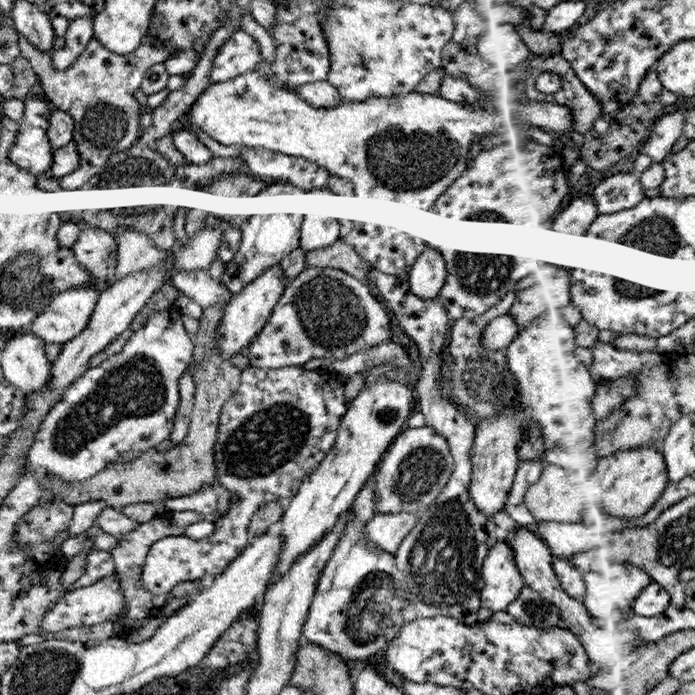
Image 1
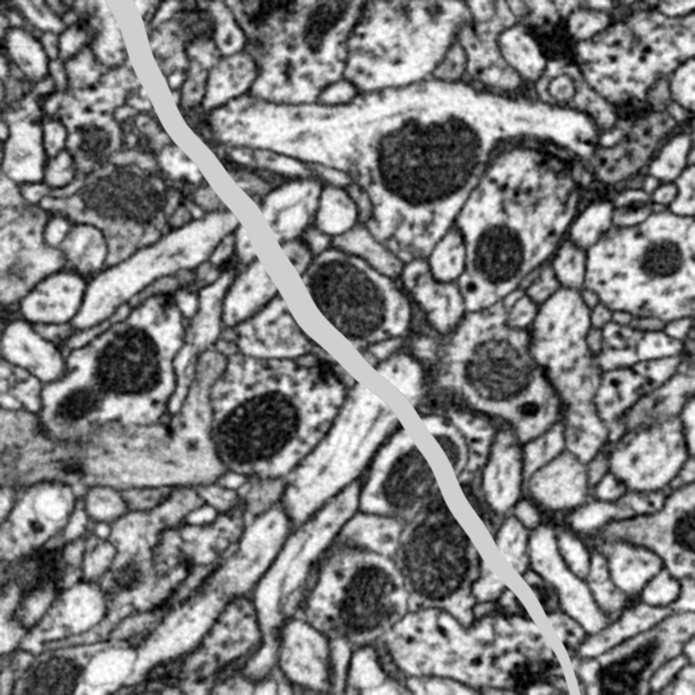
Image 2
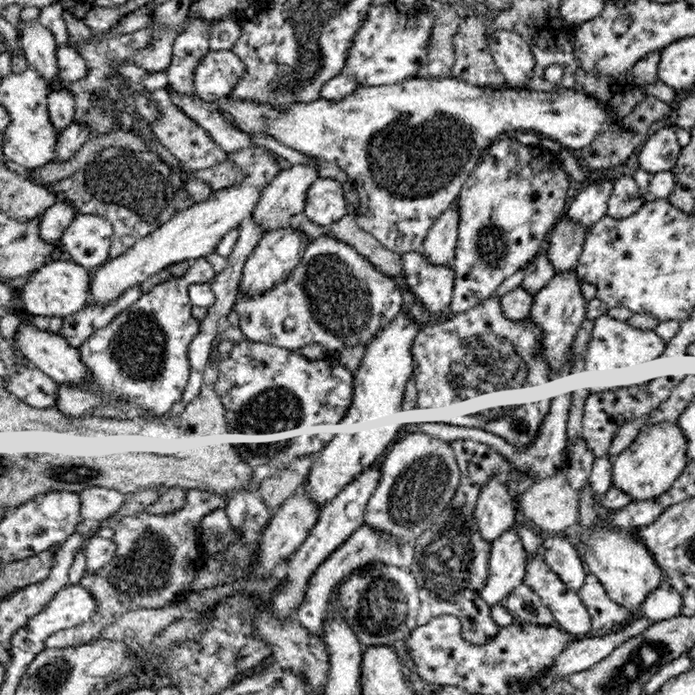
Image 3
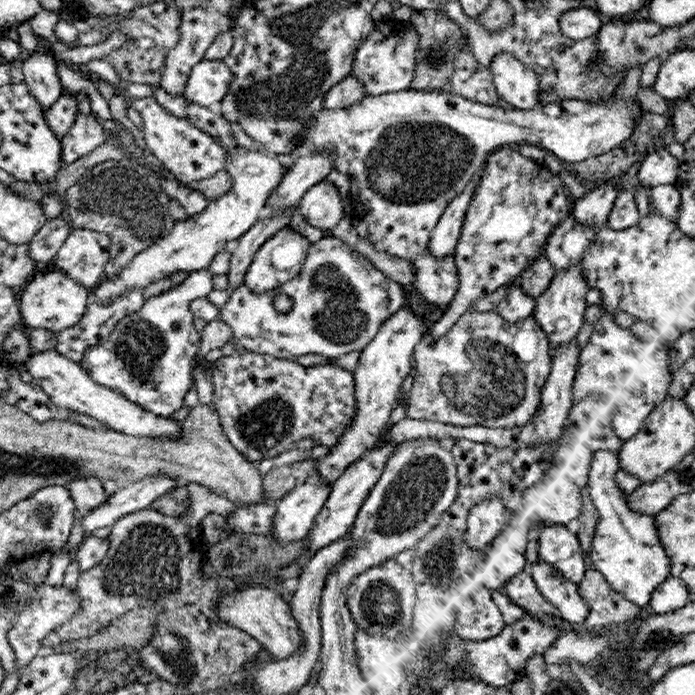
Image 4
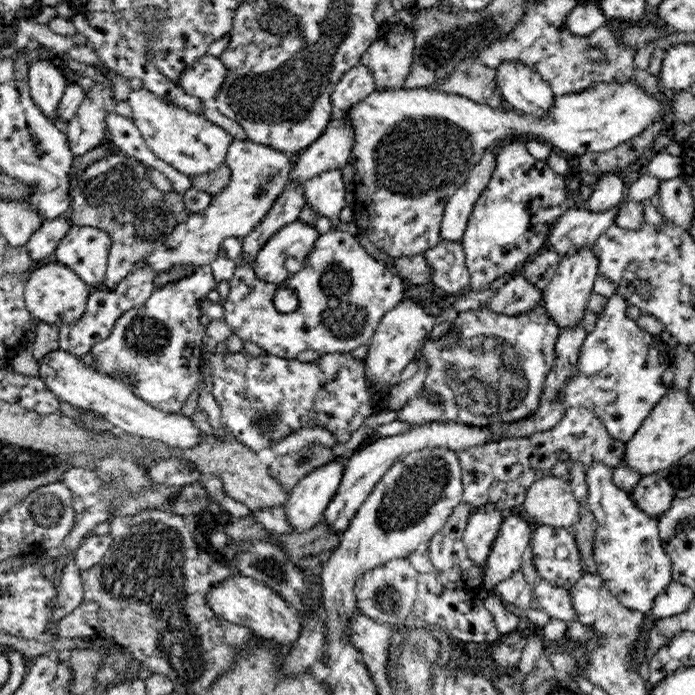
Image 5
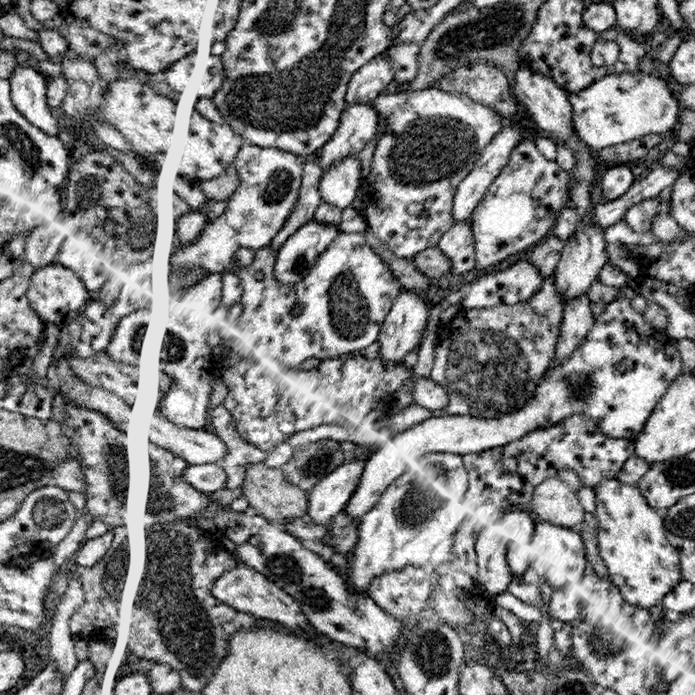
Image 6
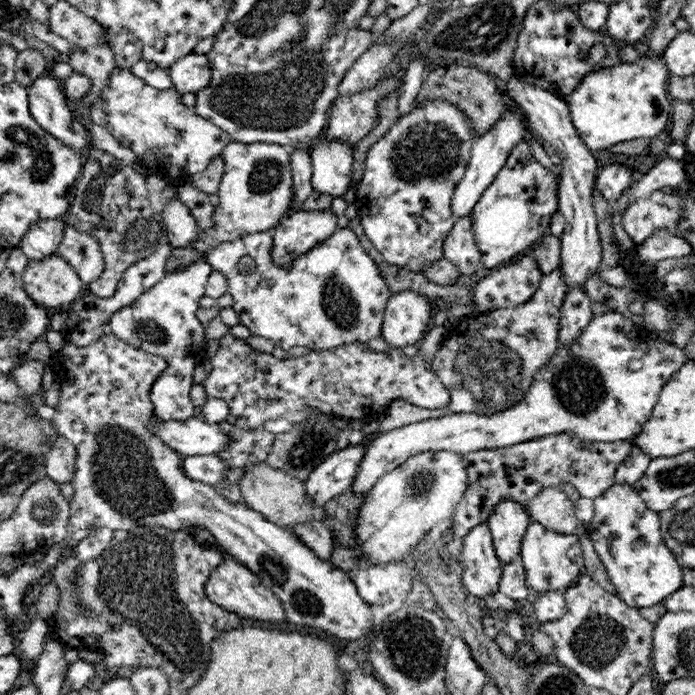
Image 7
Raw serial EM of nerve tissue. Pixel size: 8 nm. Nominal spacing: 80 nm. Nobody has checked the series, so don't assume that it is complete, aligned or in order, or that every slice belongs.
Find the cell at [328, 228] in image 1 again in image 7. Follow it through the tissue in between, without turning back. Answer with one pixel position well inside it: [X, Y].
[332, 161]

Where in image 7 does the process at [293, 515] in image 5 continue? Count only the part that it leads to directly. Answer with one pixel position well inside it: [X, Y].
[336, 474]

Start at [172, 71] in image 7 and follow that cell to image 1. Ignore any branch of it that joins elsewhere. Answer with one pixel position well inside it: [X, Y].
[241, 54]

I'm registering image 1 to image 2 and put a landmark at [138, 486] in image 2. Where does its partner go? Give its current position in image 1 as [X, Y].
[140, 503]

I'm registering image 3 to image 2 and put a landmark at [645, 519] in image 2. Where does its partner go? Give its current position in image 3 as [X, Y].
[640, 534]

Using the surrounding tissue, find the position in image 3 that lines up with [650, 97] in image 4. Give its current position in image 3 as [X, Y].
[652, 81]

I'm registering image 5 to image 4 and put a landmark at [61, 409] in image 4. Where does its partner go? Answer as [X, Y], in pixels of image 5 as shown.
[64, 406]

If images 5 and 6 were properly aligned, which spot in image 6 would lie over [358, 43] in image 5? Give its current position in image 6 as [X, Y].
[371, 42]

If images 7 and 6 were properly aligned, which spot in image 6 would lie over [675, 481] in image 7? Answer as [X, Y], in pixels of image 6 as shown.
[679, 478]

